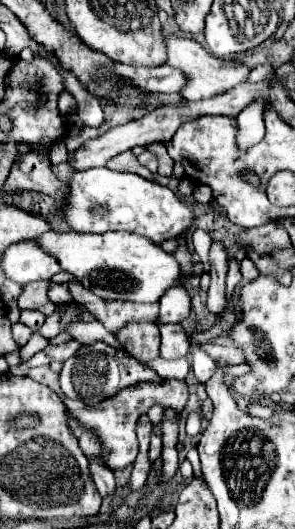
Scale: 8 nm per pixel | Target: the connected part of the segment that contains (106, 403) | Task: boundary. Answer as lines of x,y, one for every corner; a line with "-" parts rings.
37,366
37,368
29,368
27,370
27,376
35,382
41,382
45,386
49,386
61,400
63,404
67,406
69,414
73,418
77,418
81,424
89,426
101,440
103,448
105,448
105,458
109,462
109,466
113,470
121,470
129,464
135,462
137,458
137,436
135,436
135,422
139,420
139,416
143,416
149,406
153,404
161,404
161,406
169,406
177,412
181,412
187,404
189,398
189,392
187,384
184,380
171,379
162,383
150,383
141,382
125,390
121,390
119,394
111,396
111,398
105,398
97,408
95,406
85,406
81,400
71,400
71,398
65,398
65,394
61,392
59,388
59,372
53,372
49,366

